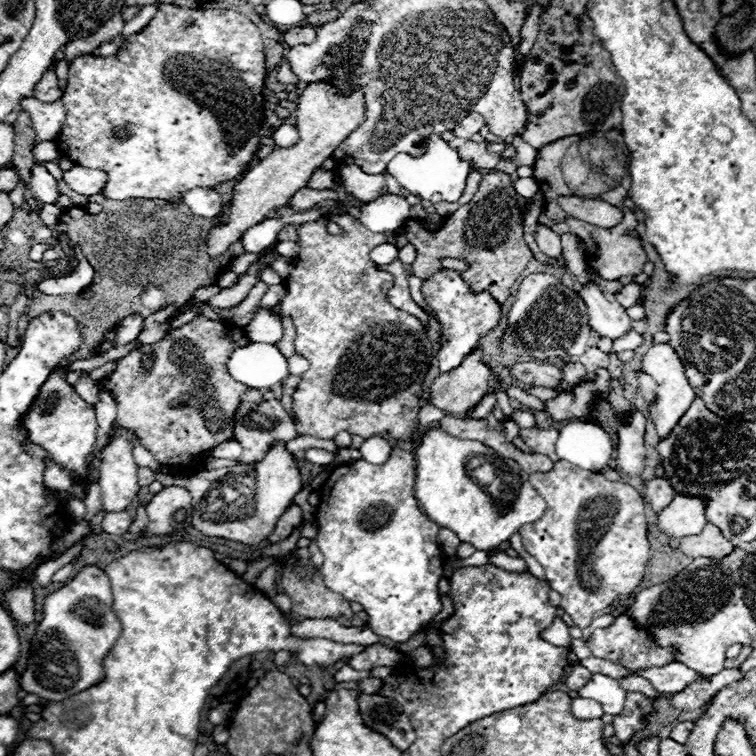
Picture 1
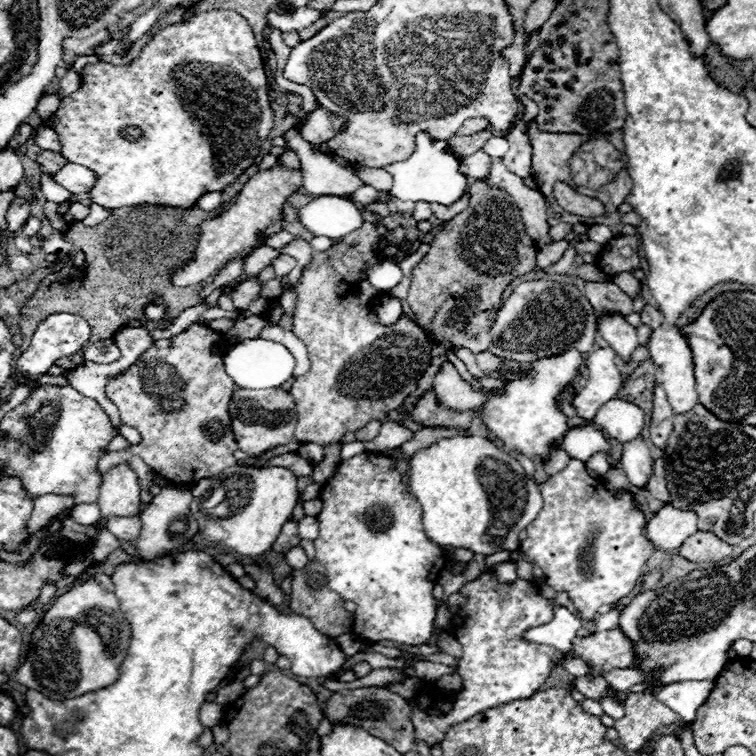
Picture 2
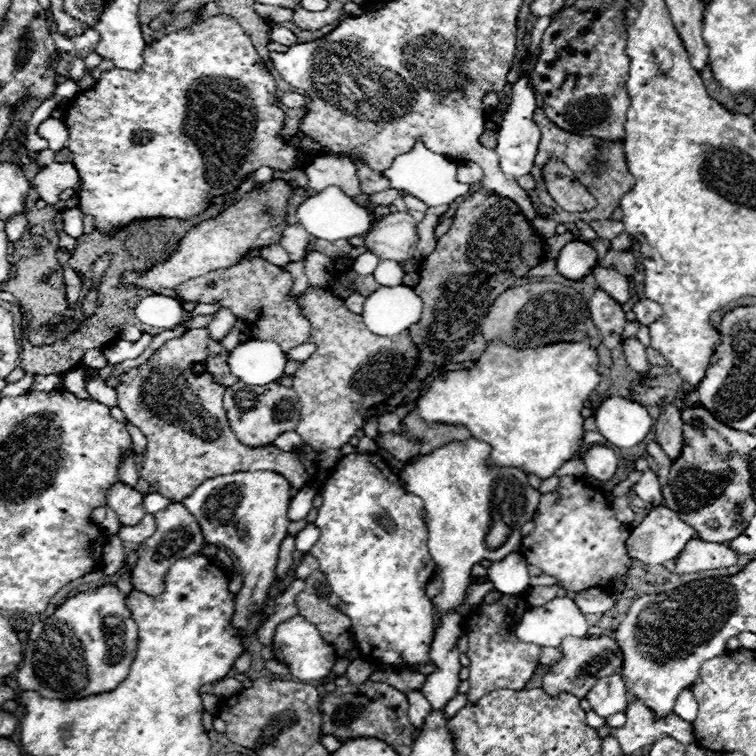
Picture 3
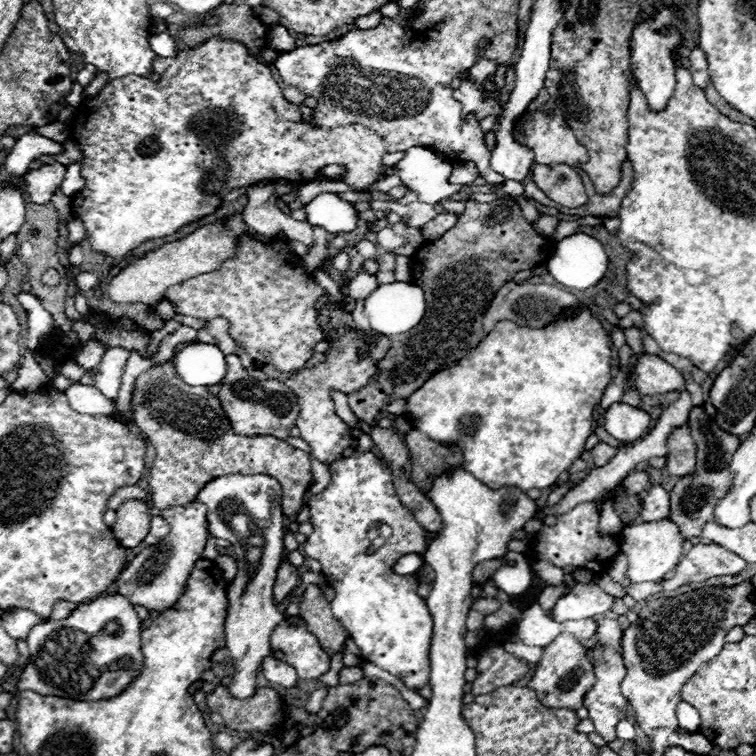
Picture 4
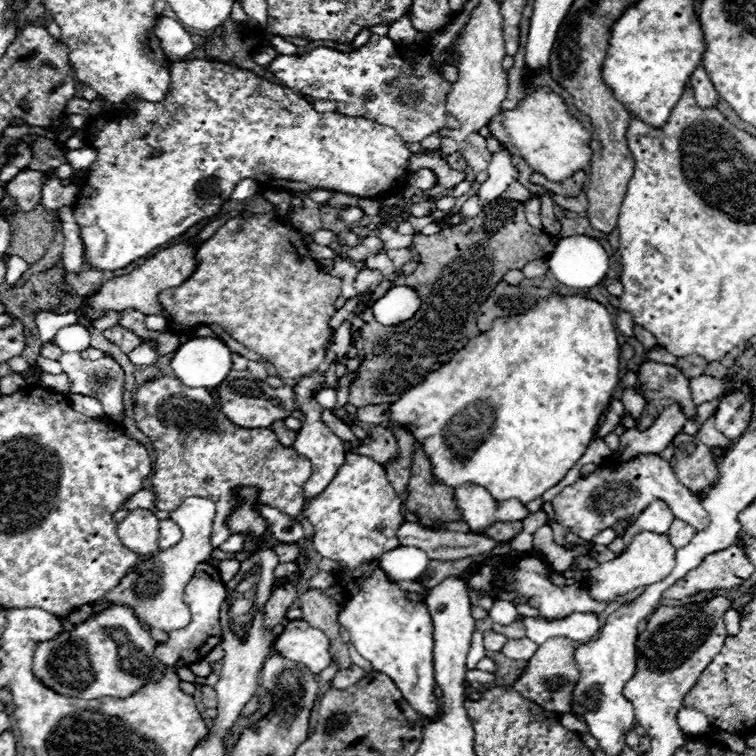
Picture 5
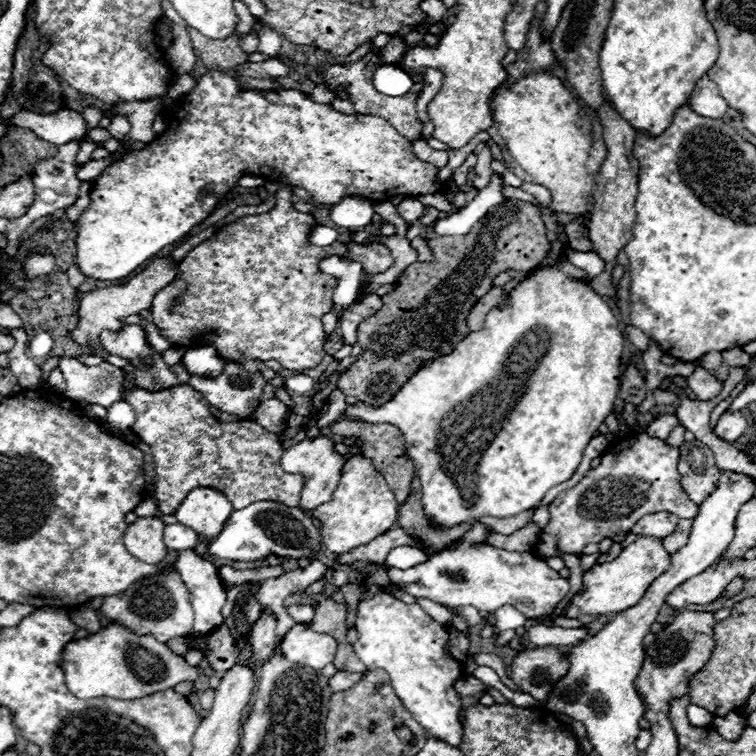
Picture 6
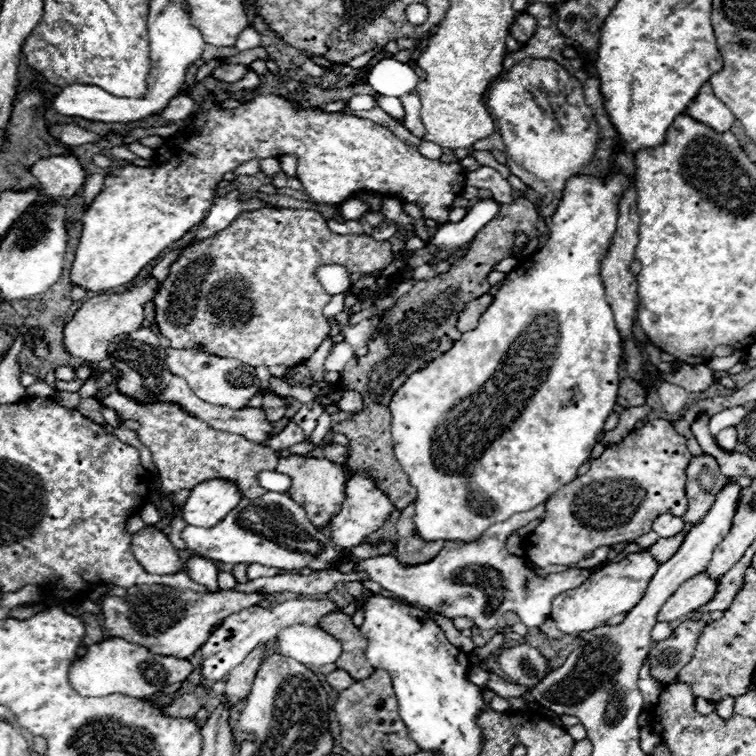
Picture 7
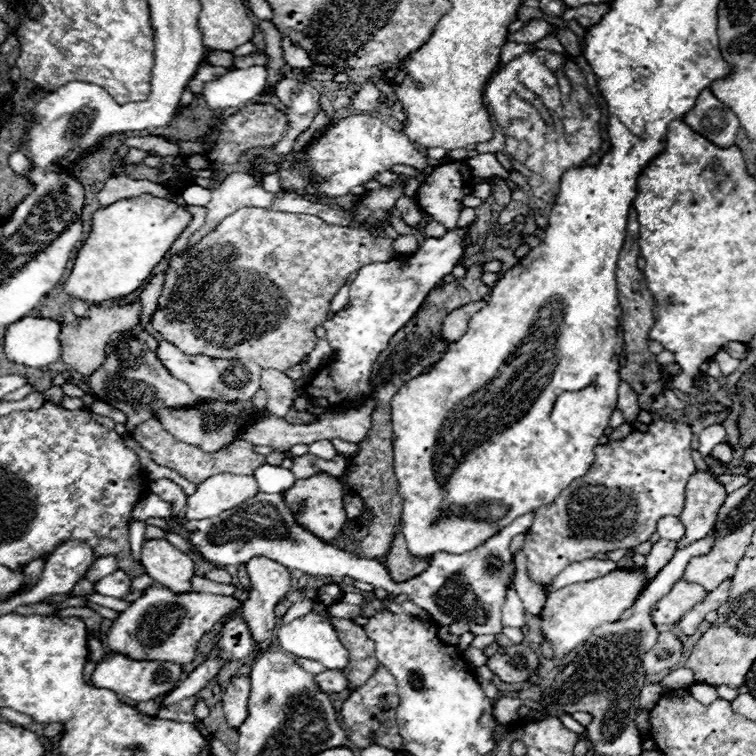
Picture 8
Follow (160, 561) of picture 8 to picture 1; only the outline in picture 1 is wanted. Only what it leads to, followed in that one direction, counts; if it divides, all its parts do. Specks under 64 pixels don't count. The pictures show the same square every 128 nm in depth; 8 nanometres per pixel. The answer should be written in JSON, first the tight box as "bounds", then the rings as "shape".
{"bounds":[100,428,138,512],"shape":[[[118,428],[114,438],[102,450],[100,498],[102,512],[124,512],[138,496],[138,474],[132,460],[132,430]]]}

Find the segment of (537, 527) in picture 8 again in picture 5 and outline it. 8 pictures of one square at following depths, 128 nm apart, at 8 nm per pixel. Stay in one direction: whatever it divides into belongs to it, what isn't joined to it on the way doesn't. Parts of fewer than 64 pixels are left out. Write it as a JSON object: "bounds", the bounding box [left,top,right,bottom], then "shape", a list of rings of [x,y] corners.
{"bounds":[552,454,708,542],"shape":[[[640,454],[638,458],[620,462],[618,466],[606,462],[596,472],[580,478],[572,486],[566,486],[552,500],[552,508],[556,512],[556,522],[564,530],[576,534],[584,542],[590,542],[596,534],[604,528],[612,528],[618,520],[642,514],[654,500],[666,502],[676,518],[688,522],[696,530],[704,530],[708,526],[708,514],[702,508],[700,498],[678,482],[670,462],[662,460],[658,454]]]}

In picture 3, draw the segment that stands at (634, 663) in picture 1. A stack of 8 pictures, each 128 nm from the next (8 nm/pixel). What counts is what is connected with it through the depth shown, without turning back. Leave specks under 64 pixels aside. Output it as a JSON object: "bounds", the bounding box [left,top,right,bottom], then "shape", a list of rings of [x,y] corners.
{"bounds":[542,636,622,700],"shape":[[[568,636],[562,640],[558,650],[562,652],[562,660],[550,664],[546,674],[542,676],[542,690],[548,692],[548,696],[558,696],[562,692],[570,692],[582,700],[582,698],[586,698],[588,690],[596,684],[598,678],[614,674],[618,668],[622,668],[622,652],[620,652],[616,640],[612,640],[608,636],[596,638],[596,640]]]}

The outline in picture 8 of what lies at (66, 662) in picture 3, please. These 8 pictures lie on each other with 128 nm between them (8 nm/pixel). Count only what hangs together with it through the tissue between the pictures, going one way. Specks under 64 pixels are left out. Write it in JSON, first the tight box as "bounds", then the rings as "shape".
{"bounds":[92,654,182,702],"shape":[[[112,654],[104,658],[102,664],[96,666],[92,674],[92,682],[96,688],[108,688],[116,692],[118,696],[126,696],[134,702],[148,702],[158,698],[160,694],[168,694],[174,690],[176,682],[182,676],[182,668],[172,662],[132,662],[130,658],[124,658],[120,654]]]}

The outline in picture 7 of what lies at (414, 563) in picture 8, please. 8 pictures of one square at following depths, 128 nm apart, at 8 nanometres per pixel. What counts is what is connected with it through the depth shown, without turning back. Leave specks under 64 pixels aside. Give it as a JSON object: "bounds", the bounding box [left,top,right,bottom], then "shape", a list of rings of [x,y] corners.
{"bounds":[394,504,444,566],"shape":[[[414,504],[404,508],[400,512],[398,522],[396,522],[398,542],[396,542],[396,548],[394,548],[394,556],[404,566],[426,564],[432,558],[436,558],[436,554],[444,546],[444,542],[428,542],[426,544],[420,538],[416,538],[414,530],[412,530],[412,516],[414,516]]]}

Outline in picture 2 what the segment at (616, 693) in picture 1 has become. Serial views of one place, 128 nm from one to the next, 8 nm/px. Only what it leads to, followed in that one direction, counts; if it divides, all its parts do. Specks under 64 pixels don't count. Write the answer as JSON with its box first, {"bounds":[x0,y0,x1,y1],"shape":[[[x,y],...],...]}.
{"bounds":[600,698,624,720],"shape":[[[604,698],[604,702],[600,702],[600,704],[602,704],[604,714],[610,716],[610,718],[614,718],[614,720],[620,720],[624,716],[624,710],[622,710],[620,702],[614,702],[612,698]]]}

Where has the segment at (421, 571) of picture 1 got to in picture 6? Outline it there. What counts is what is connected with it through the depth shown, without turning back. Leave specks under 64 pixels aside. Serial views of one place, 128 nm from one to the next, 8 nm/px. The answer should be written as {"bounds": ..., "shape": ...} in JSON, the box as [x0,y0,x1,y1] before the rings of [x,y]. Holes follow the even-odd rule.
{"bounds":[312,456,464,748],"shape":[[[350,456],[344,464],[342,478],[336,488],[336,494],[332,496],[332,502],[316,508],[312,512],[312,518],[320,522],[322,544],[326,546],[326,550],[342,554],[354,546],[368,544],[372,538],[388,532],[398,518],[398,508],[400,508],[398,500],[394,498],[392,490],[378,474],[374,464],[368,458]],[[378,594],[370,600],[360,602],[356,610],[356,628],[358,640],[354,642],[354,652],[364,662],[364,666],[368,670],[382,668],[388,672],[396,696],[400,698],[404,708],[412,714],[412,718],[426,730],[428,738],[436,738],[458,748],[462,744],[464,726],[460,720],[462,698],[454,690],[454,682],[464,676],[464,664],[456,662],[452,654],[446,650],[448,632],[436,620],[432,620],[418,604],[404,604],[390,594]]]}

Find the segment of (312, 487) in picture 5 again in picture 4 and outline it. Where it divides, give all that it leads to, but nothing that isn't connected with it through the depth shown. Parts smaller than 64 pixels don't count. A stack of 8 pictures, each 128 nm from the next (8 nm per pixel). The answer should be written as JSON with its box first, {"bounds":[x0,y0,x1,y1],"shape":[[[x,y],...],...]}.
{"bounds":[286,332,388,466],"shape":[[[348,332],[348,334],[338,334],[336,336],[338,342],[334,346],[330,346],[330,350],[326,352],[326,362],[310,368],[310,370],[298,370],[296,374],[292,374],[286,380],[286,386],[296,394],[296,402],[300,406],[300,414],[296,420],[296,426],[300,430],[300,438],[312,448],[310,456],[314,460],[320,460],[322,464],[330,466],[332,462],[342,458],[342,452],[352,444],[352,436],[350,436],[350,428],[336,416],[334,412],[334,402],[330,398],[330,388],[342,390],[346,394],[360,390],[368,384],[368,380],[374,376],[376,368],[376,360],[384,358],[384,350],[388,350],[388,340],[380,340],[378,348],[368,352],[368,356],[364,360],[358,358],[358,340],[356,334]]]}

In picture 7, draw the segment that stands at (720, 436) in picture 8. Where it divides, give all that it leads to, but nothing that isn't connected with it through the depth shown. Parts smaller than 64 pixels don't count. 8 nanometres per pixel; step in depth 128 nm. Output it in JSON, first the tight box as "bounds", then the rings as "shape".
{"bounds":[708,406,746,438],"shape":[[[742,406],[724,410],[724,412],[716,414],[716,416],[712,416],[712,418],[710,418],[710,424],[708,424],[712,438],[716,438],[720,430],[724,430],[724,428],[728,428],[728,426],[736,426],[738,422],[742,422],[744,416],[746,416],[746,410],[744,410]]]}

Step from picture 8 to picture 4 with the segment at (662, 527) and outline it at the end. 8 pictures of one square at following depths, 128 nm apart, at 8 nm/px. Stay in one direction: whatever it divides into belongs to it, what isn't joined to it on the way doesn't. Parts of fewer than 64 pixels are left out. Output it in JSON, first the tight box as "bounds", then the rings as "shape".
{"bounds":[640,484,670,522],"shape":[[[654,484],[648,492],[642,494],[642,512],[640,512],[644,522],[660,522],[670,516],[670,500],[668,492],[660,486]]]}

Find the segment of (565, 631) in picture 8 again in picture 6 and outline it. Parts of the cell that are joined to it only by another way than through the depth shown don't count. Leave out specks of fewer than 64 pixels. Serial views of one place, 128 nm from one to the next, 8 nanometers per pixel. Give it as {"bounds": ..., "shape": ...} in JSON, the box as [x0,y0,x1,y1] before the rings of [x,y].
{"bounds":[564,536,670,618],"shape":[[[644,536],[636,540],[634,544],[626,546],[622,554],[604,564],[592,566],[588,572],[584,572],[584,584],[582,590],[570,600],[564,618],[580,618],[580,616],[602,616],[602,614],[618,614],[622,610],[632,608],[634,604],[640,602],[648,586],[660,576],[664,570],[668,570],[670,564],[670,554],[660,546],[658,538]]]}

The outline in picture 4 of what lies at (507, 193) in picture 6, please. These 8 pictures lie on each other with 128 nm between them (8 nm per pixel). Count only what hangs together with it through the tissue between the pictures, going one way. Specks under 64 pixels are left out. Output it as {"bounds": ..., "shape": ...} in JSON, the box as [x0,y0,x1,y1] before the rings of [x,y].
{"bounds":[532,212,558,237],"shape":[[[540,212],[539,219],[532,226],[539,234],[549,237],[554,233],[558,222],[557,218]]]}

